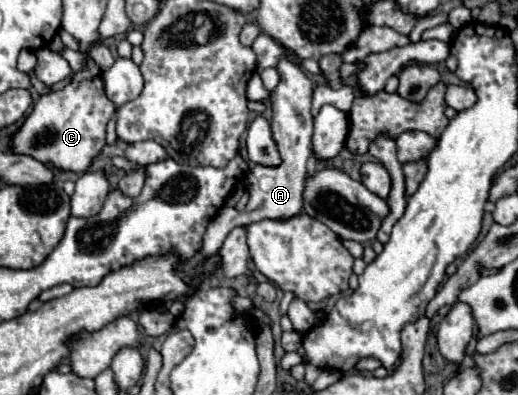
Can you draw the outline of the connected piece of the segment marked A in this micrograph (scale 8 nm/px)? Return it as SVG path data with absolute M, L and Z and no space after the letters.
M282 60L278 64L280 72L280 84L272 90L272 134L274 142L278 146L282 162L278 166L250 166L250 172L246 176L250 200L242 212L238 212L232 206L222 206L222 210L212 218L204 242L200 248L202 258L212 256L220 250L224 238L228 232L236 226L248 226L252 222L260 220L286 220L292 216L302 214L302 190L304 190L304 180L306 180L306 162L312 154L312 114L310 114L310 102L312 102L312 90L314 84L312 80L304 74L304 70L290 60Z

